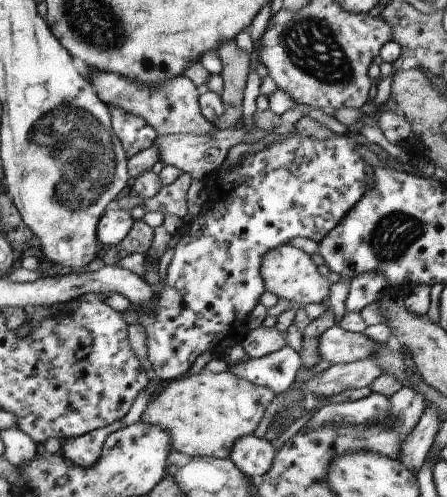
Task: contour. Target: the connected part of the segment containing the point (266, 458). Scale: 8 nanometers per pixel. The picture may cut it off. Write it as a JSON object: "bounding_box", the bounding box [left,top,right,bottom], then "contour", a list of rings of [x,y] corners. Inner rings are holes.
{"bounding_box":[229,433,277,480],"contour":[[[254,433],[240,437],[233,445],[229,459],[247,477],[258,480],[271,467],[277,453],[273,442],[257,437]]]}

